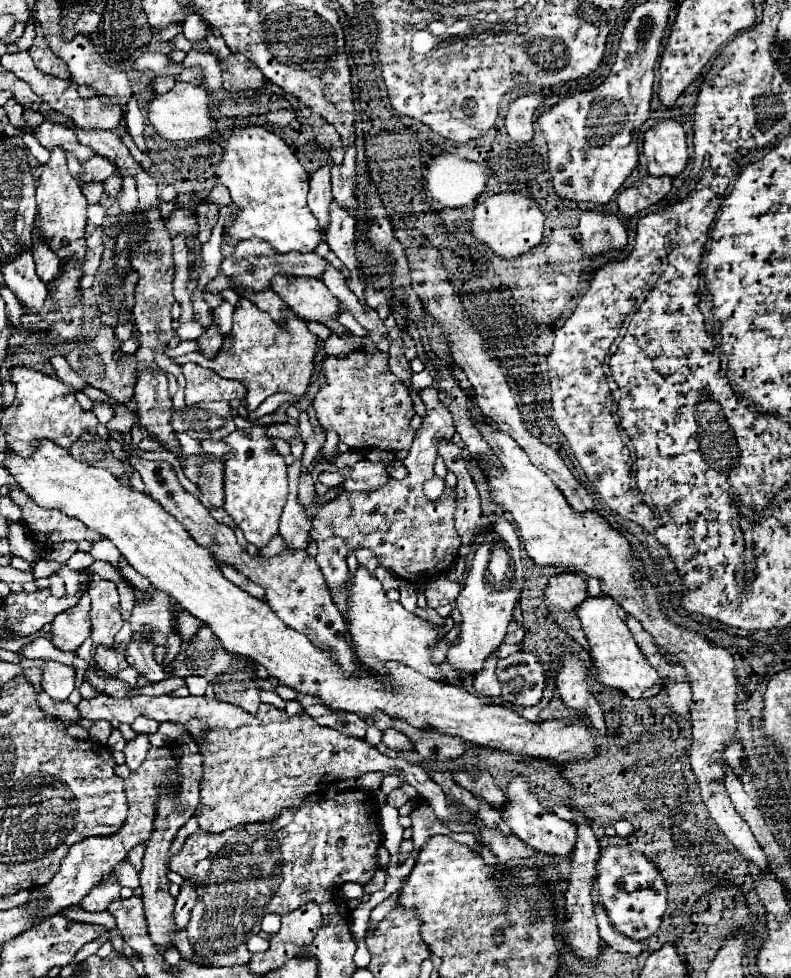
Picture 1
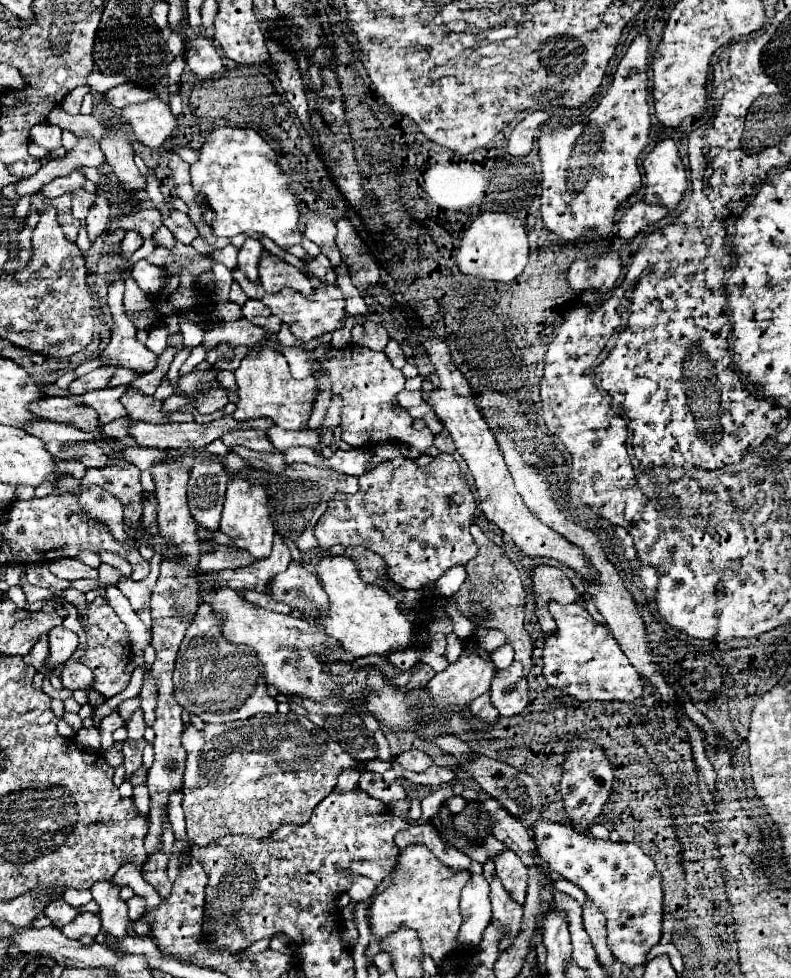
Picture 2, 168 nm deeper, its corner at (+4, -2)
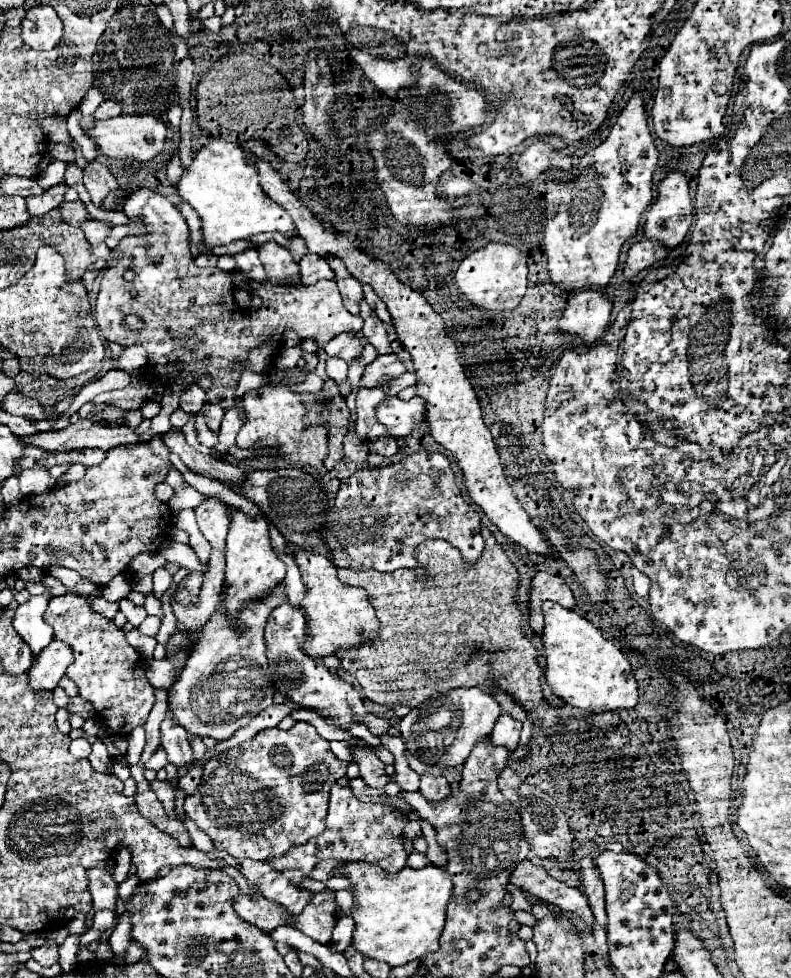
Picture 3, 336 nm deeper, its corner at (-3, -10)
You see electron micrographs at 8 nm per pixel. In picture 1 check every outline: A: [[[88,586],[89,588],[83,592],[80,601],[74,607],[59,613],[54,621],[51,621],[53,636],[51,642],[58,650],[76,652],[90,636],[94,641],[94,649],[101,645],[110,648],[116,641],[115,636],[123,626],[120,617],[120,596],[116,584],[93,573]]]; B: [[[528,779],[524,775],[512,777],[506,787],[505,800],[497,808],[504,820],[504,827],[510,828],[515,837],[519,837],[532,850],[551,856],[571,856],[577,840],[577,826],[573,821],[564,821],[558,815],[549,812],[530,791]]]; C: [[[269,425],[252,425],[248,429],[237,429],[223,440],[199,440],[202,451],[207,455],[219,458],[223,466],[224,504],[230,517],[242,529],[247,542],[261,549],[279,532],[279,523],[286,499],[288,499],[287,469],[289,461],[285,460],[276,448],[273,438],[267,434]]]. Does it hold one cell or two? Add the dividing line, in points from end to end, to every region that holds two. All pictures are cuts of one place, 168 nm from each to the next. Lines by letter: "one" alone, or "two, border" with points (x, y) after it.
A: two, border (86, 591), (90, 598), (91, 635)
B: one
C: two, border (223, 440), (230, 450), (219, 458)

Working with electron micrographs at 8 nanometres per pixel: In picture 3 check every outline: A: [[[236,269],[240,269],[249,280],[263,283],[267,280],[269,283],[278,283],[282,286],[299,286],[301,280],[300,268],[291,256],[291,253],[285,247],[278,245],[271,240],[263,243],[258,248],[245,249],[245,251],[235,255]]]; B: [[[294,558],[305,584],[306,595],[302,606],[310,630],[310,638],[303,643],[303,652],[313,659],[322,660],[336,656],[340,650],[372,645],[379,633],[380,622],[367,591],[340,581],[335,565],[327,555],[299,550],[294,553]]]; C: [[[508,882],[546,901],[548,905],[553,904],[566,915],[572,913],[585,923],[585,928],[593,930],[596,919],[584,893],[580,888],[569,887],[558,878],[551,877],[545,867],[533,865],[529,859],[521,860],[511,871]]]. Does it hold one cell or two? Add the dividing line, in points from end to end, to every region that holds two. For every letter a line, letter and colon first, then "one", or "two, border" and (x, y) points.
A: two, border (257, 248), (258, 259), (263, 267), (266, 279)
B: one
C: one

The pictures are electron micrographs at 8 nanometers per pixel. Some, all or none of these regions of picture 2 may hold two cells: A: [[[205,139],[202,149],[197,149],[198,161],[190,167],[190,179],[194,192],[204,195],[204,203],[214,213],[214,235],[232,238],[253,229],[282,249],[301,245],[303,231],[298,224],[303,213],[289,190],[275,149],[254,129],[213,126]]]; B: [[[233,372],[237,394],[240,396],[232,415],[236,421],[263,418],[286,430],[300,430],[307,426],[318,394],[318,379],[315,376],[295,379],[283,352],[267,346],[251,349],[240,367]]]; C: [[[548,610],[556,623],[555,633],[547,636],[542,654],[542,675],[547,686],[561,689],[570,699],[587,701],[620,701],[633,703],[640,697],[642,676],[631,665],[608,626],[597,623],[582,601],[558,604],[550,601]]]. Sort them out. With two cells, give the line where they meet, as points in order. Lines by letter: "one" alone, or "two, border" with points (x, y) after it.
A: one
B: one
C: one

